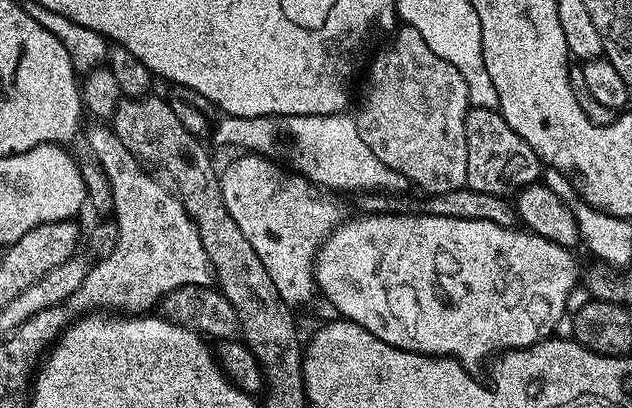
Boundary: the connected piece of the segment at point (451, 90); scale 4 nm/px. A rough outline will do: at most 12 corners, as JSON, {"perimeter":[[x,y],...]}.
{"perimeter":[[400,26],[361,141],[427,195],[466,187],[469,89]]}

